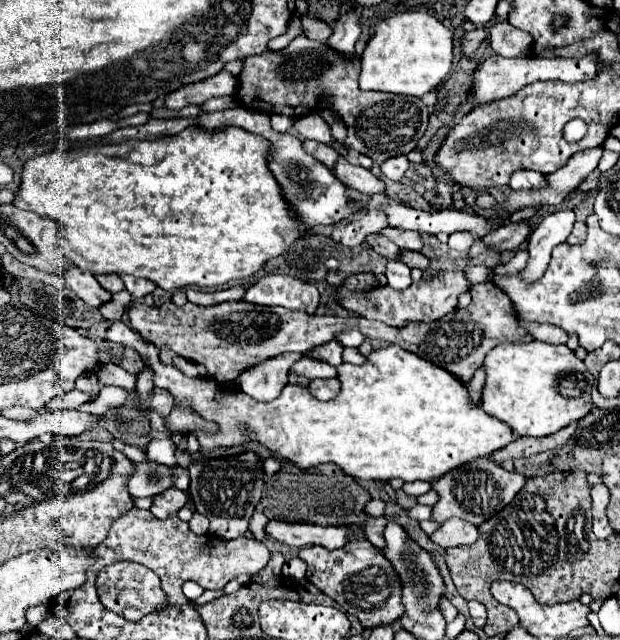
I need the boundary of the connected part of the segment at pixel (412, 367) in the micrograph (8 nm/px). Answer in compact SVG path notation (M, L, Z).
M121 320L113 322L113 326L107 330L107 340L133 348L141 356L143 364L149 370L153 370L153 386L167 388L175 398L175 406L191 408L201 418L217 424L215 432L191 430L201 444L201 452L211 452L215 448L241 446L245 442L257 442L263 448L275 452L279 458L289 460L301 470L309 470L319 464L331 462L331 464L337 464L347 476L361 478L367 482L371 480L391 482L393 478L401 478L403 482L415 482L415 480L433 482L441 474L449 472L451 468L457 468L479 456L489 456L495 450L515 440L509 426L485 414L479 408L479 404L477 406L469 404L467 386L457 382L453 374L433 366L431 362L425 362L423 358L417 358L415 354L401 350L399 346L385 346L385 348L373 350L365 358L363 366L353 366L345 362L339 364L337 378L341 382L341 392L331 402L319 402L309 392L309 386L299 384L299 382L287 384L277 400L259 402L255 398L249 398L239 388L231 388L231 390L225 388L215 378L209 378L209 376L189 378L175 366L163 364L159 360L159 348L145 342L137 332L133 332Z

